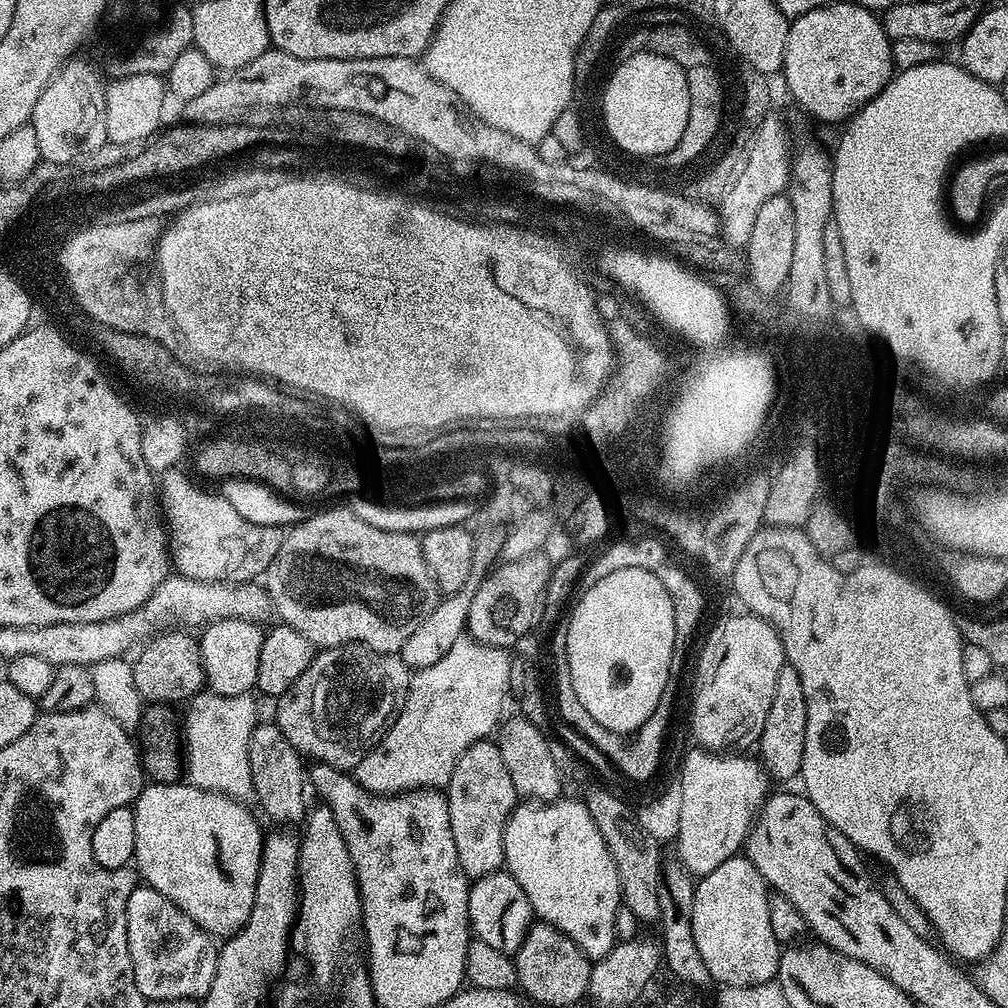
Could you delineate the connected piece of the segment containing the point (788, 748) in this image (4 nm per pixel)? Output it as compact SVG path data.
M787 662L778 670L774 702L770 702L770 714L766 714L766 726L762 726L759 748L758 759L773 781L795 781L799 777L802 750L806 750L806 694L802 694L802 678L798 678L798 670Z

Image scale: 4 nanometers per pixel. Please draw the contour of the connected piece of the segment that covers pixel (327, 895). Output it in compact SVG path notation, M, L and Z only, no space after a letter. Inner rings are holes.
M327 806L311 809L307 817L308 829L302 832L300 846L300 870L298 873L298 911L294 917L290 944L300 956L305 956L312 963L312 972L316 980L324 984L332 975L335 977L336 963L340 960L340 951L344 948L344 939L352 932L352 927L359 925L362 920L360 910L360 888L356 884L356 868L352 864L350 854L344 845L342 834L332 817L332 811Z

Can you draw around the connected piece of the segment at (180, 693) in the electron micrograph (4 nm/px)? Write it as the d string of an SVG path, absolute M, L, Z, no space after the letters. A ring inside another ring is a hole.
M161 631L151 637L139 652L140 657L132 664L132 673L141 701L153 700L156 704L172 704L175 700L187 702L205 687L200 641L191 631Z

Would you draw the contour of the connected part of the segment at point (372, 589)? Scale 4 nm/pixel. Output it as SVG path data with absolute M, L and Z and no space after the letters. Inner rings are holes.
M346 506L313 513L309 519L296 524L285 535L278 554L262 577L262 585L275 615L280 615L283 623L320 650L339 648L341 644L363 644L375 652L399 653L410 634L442 599L422 558L420 541L413 533L378 529Z

